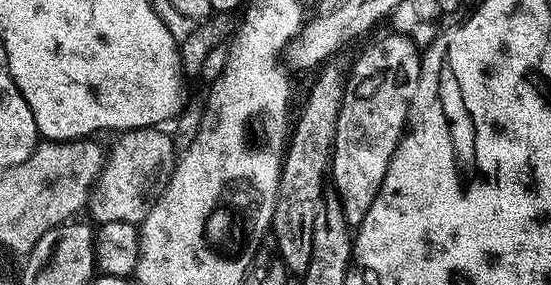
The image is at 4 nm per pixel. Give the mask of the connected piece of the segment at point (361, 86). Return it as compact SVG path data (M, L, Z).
M387 34L377 43L370 44L347 72L348 83L344 87L342 109L338 113L336 126L336 140L332 146L330 183L331 186L332 183L336 186L335 198L340 200L344 220L352 229L359 228L361 221L366 217L366 209L370 209L370 205L374 205L374 197L378 197L382 177L386 177L386 169L390 165L390 157L394 157L394 149L400 144L400 137L406 130L414 89L418 89L421 52L416 44L404 35Z

